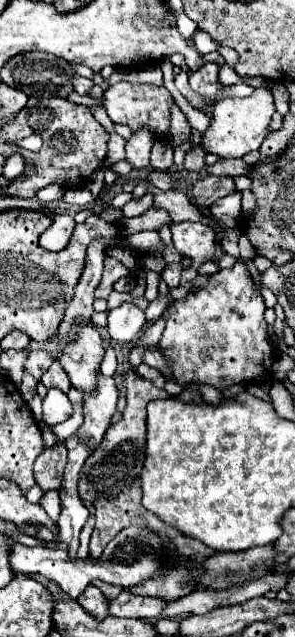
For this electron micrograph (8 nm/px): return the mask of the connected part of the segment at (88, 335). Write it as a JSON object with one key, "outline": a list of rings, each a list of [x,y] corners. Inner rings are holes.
{"outline":[[[81,325],[75,341],[71,341],[57,359],[71,377],[71,385],[83,393],[95,391],[95,383],[101,375],[99,367],[105,357],[101,335],[93,325]]]}

